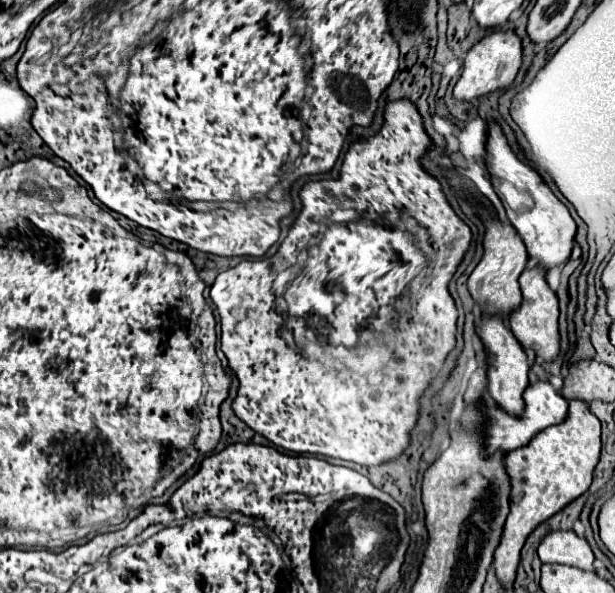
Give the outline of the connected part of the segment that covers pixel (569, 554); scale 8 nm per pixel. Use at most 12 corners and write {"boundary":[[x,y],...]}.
{"boundary":[[573,530],[543,536],[537,554],[547,564],[593,570],[593,550]]}

